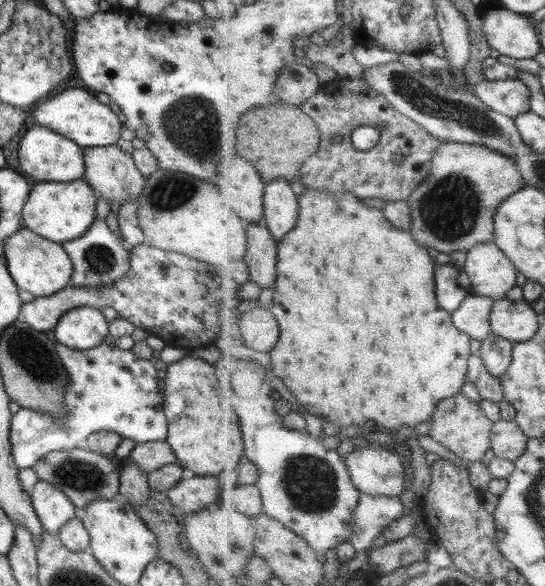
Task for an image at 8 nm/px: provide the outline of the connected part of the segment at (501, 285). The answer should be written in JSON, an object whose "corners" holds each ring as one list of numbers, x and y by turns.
{"corners":[[493,241,481,243,467,252,463,268,471,279,473,294,488,296,489,298,505,298,506,294,517,284,517,270,513,261]]}

